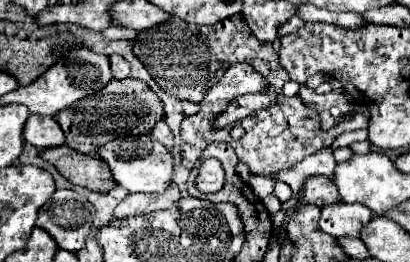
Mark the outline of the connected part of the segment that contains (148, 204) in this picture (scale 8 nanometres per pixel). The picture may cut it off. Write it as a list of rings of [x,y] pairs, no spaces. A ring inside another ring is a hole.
[[[170,184],[164,194],[128,194],[114,210],[114,218],[128,218],[128,216],[146,216],[154,210],[170,208],[172,202],[180,200],[180,192],[176,184]]]

